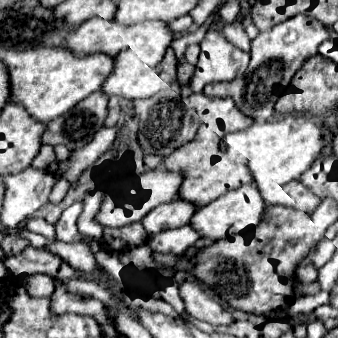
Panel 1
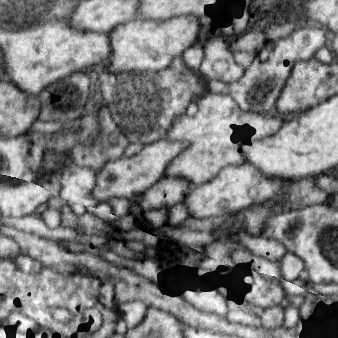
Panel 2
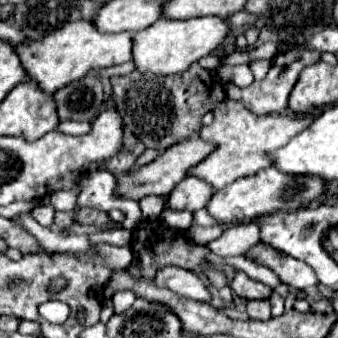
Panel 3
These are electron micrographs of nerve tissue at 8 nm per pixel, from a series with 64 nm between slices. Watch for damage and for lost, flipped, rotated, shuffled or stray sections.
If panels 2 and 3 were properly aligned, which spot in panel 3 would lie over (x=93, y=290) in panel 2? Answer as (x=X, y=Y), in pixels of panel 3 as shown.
(x=80, y=284)

